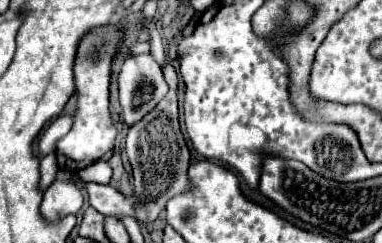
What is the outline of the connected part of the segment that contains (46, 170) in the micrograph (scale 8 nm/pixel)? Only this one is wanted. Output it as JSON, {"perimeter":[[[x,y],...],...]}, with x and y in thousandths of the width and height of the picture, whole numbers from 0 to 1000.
{"perimeter":[[[123,634],[107,658],[107,774],[113,782],[139,749],[144,708],[149,708],[149,650],[144,650],[144,634]]]}

